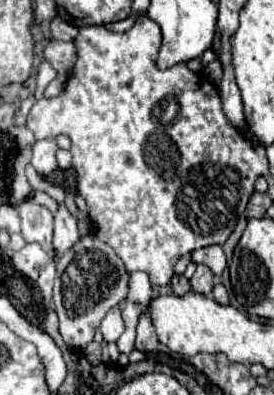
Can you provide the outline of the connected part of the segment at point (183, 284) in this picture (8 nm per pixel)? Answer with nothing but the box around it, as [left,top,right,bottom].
[171,275,191,295]

